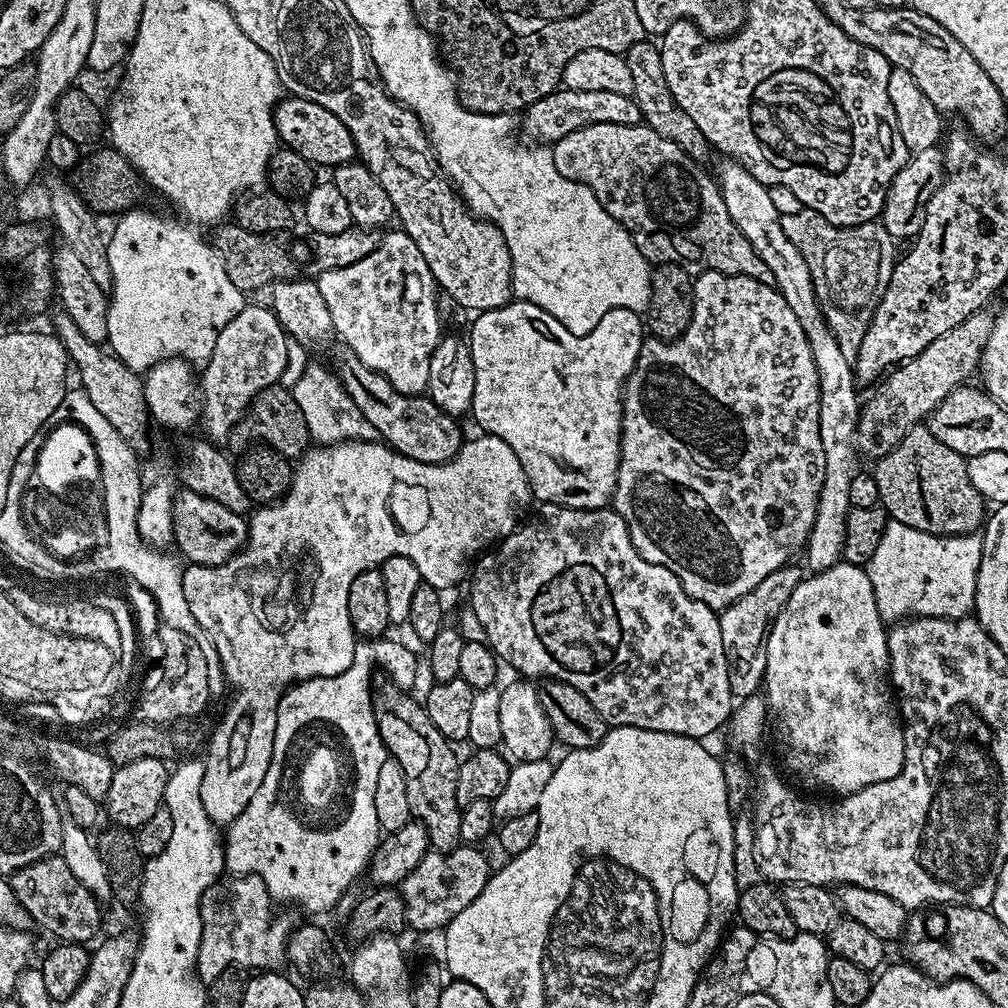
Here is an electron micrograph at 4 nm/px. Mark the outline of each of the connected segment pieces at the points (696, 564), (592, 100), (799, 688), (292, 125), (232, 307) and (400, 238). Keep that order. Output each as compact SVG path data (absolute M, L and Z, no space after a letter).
M702 272L699 273L698 279L695 281L696 297L694 298L694 310L692 311L692 321L690 326L677 340L665 342L655 338L645 339L638 362L634 366L634 370L629 374L628 381L624 384L624 413L622 414L622 430L620 432L620 465L618 466L618 478L616 479L616 493L612 495L611 507L626 522L626 526L630 530L630 538L634 542L634 546L638 550L638 554L642 554L642 558L646 558L650 562L654 562L658 566L666 566L666 570L670 570L680 579L682 586L686 590L686 594L690 594L694 598L698 598L698 602L706 602L706 606L717 610L723 610L732 605L738 598L742 598L742 594L750 594L750 590L754 590L754 586L758 586L758 582L762 582L762 578L766 578L768 572L772 572L781 563L780 548L788 548L791 544L807 545L808 532L812 528L812 520L806 518L804 520L804 511L809 511L810 505L813 503L814 496L810 491L807 492L808 484L804 480L800 480L800 475L804 472L807 464L817 463L818 453L820 452L819 440L819 374L815 366L814 354L811 352L810 342L803 332L802 326L799 324L798 318L787 305L786 298L783 293L777 291L772 284L763 284L760 280L752 280L748 276L728 276L724 272Z
M561 87L559 90L551 92L546 98L542 98L538 102L534 102L530 107L523 109L522 117L524 116L524 128L522 124L522 132L529 136L527 139L532 142L539 142L544 146L551 146L556 143L556 141L561 140L562 138L566 138L566 134L570 134L574 130L582 130L586 126L590 126L591 124L617 124L618 126L630 126L631 124L639 124L641 123L641 105L636 103L633 97L626 96L624 94L612 94L609 91L603 90L572 90L566 87Z
M841 562L801 579L768 632L762 695L768 701L776 756L802 783L829 788L832 794L847 794L892 779L902 771L904 738L890 691L888 628L880 617L874 586L861 565Z
M289 95L276 105L272 120L276 123L279 143L302 154L302 158L306 158L313 166L325 164L328 170L335 170L341 164L350 164L357 159L356 146L350 131L342 126L339 118L330 114L330 110L326 110L326 106L318 106L318 102Z
M137 206L121 215L120 220L113 226L112 232L107 237L108 241L108 261L110 262L110 274L112 275L112 290L107 297L108 301L108 317L106 318L106 330L108 338L107 347L110 349L111 355L117 356L124 365L137 374L148 372L149 368L156 365L161 360L169 357L181 357L190 362L194 356L204 356L210 359L214 350L214 342L218 342L218 334L226 326L226 322L234 319L239 312L246 306L246 296L238 290L238 286L234 286L234 282L230 282L230 278L224 269L224 262L219 252L211 243L208 244L195 232L192 228L187 228L180 220L175 220L172 216L159 216L156 212L143 212L143 207Z
M403 230L395 231L396 232L390 233L389 236L385 235L383 239L381 239L380 245L370 254L366 254L366 258L362 258L350 266L342 266L338 270L319 273L318 283L322 290L322 298L326 298L326 306L330 310L330 318L334 325L335 335L339 337L339 339L340 336L344 339L345 344L348 346L347 351L360 359L370 370L374 370L378 374L385 376L394 388L402 394L418 396L428 387L430 358L434 354L434 350L438 346L442 335L442 329L440 329L440 308L436 305L438 285L436 279L430 274L430 266L426 266L426 258L422 258L422 250L418 250L418 246L414 246L414 238L410 238Z

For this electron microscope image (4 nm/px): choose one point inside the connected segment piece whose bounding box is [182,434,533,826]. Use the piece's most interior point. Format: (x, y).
(277, 613)

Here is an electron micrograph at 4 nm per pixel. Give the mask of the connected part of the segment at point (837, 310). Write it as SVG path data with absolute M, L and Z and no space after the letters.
M804 206L798 214L781 216L780 225L790 242L796 240L794 246L800 244L799 251L803 253L804 260L812 272L812 282L816 296L820 303L821 314L828 323L829 330L835 338L841 352L846 359L855 361L856 352L862 346L862 340L868 329L868 323L872 321L872 315L876 304L880 301L882 291L882 272L880 276L880 253L882 244L877 240L875 244L864 244L868 240L868 232L877 234L875 223L869 222L855 228L848 228L848 236L844 236L844 228L840 228L840 240L836 236L824 236L828 240L828 264L824 264L824 252L816 256L816 236L812 232L820 232L820 228L828 228L832 232L836 225L826 222L822 214L818 214L813 208Z

